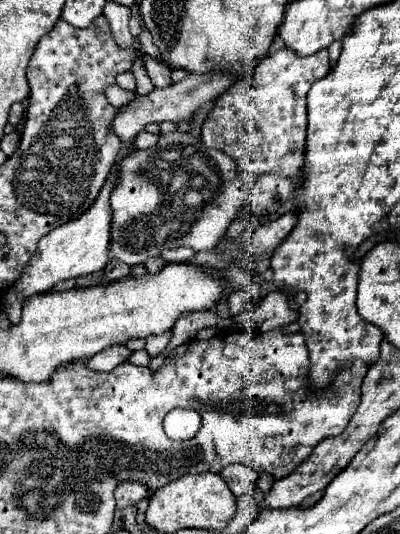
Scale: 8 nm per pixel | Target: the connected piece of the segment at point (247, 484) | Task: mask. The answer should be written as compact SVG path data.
M232 464L226 466L220 476L224 478L224 482L228 484L228 488L232 490L234 496L244 496L244 494L252 494L252 490L256 488L256 480L258 474L254 470L250 470L244 464Z

